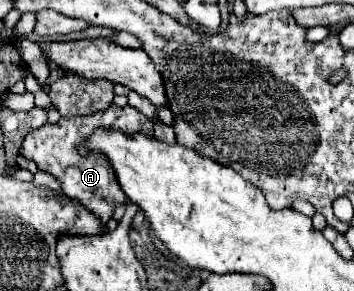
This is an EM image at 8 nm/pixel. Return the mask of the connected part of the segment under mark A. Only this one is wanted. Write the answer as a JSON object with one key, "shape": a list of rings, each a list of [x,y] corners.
{"shape":[[[112,104],[108,110],[100,110],[94,112],[90,116],[74,116],[74,118],[60,118],[56,124],[44,124],[36,130],[30,130],[20,146],[20,154],[26,160],[36,162],[38,170],[52,174],[60,186],[62,192],[66,196],[78,198],[86,208],[90,208],[92,212],[96,212],[100,216],[102,222],[108,222],[114,214],[114,208],[118,204],[124,204],[128,198],[122,192],[120,184],[116,182],[116,174],[112,170],[110,160],[100,154],[100,152],[86,152],[80,154],[78,146],[88,140],[88,136],[96,130],[96,128],[108,128],[108,130],[118,130],[126,136],[136,134],[136,132],[144,132],[150,134],[154,130],[154,122],[148,120],[144,114],[140,114],[136,108],[132,106],[124,106],[118,108],[116,104]]]}

